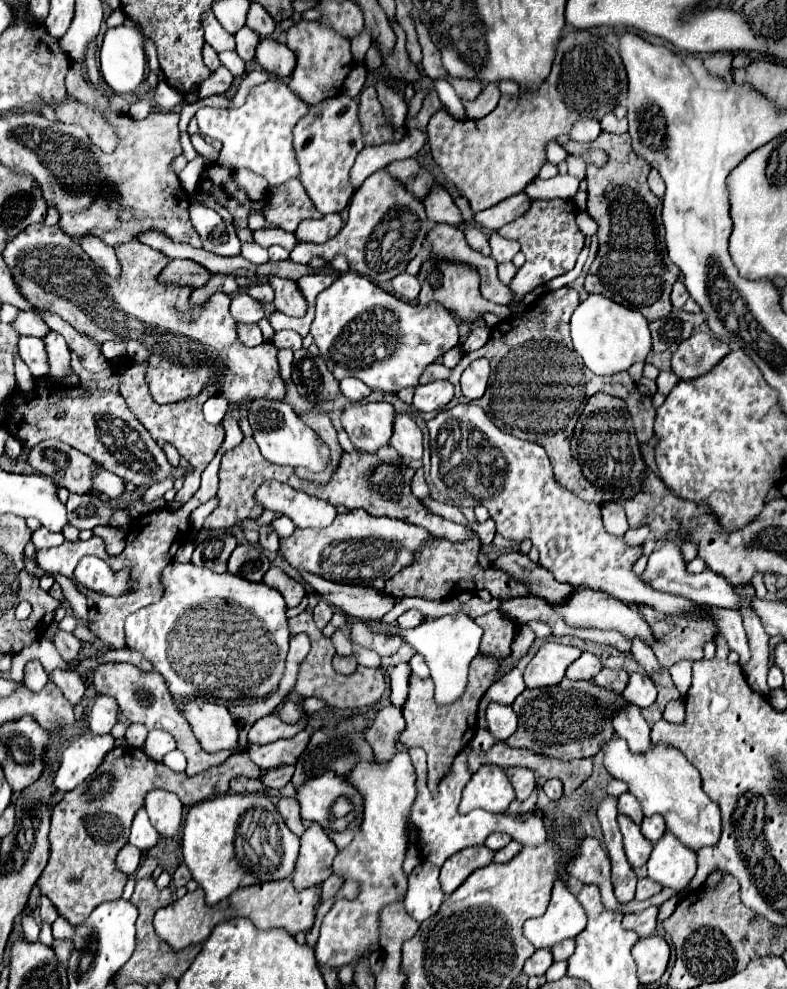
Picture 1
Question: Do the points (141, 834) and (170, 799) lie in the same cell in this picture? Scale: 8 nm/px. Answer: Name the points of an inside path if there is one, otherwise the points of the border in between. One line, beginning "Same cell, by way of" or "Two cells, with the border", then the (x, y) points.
Two cells, with the border (144, 807), (144, 810), (146, 810), (146, 812), (148, 813), (152, 826), (154, 826), (154, 828), (156, 828), (156, 830), (158, 831), (159, 837)

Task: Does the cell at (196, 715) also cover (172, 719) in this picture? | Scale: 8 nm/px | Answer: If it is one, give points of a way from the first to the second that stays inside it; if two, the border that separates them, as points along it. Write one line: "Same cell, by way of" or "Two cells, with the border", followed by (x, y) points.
Two cells, with the border (178, 706), (179, 711), (185, 716), (185, 721), (187, 721), (200, 746), (206, 752), (232, 752)

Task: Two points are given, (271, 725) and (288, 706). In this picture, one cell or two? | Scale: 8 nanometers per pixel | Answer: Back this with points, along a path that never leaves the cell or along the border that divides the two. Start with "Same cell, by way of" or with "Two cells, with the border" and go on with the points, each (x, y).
Two cells, with the border (278, 716), (288, 724), (297, 724), (303, 717), (306, 716)

